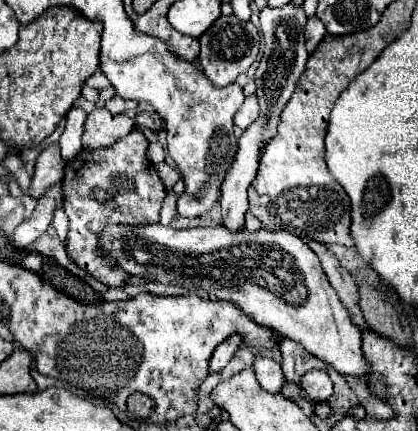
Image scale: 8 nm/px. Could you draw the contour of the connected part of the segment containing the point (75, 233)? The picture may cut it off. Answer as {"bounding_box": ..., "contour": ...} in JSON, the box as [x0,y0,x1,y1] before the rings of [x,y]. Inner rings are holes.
{"bounding_box":[64,125,166,287],"contour":[[[138,125],[132,127],[132,131],[116,141],[110,147],[102,147],[102,149],[82,149],[82,155],[76,157],[74,161],[70,161],[64,169],[64,211],[70,219],[70,233],[68,233],[68,243],[66,243],[66,253],[68,257],[86,273],[90,273],[94,279],[98,279],[100,283],[108,285],[108,287],[124,287],[130,279],[130,273],[126,273],[122,267],[118,267],[116,259],[112,259],[110,255],[106,255],[100,249],[100,241],[98,235],[102,233],[102,229],[110,223],[116,225],[150,225],[150,223],[158,223],[160,219],[160,207],[164,203],[166,197],[166,189],[162,179],[158,177],[154,165],[148,161],[146,157],[148,151],[148,139],[144,137],[144,133],[138,129]]]}

